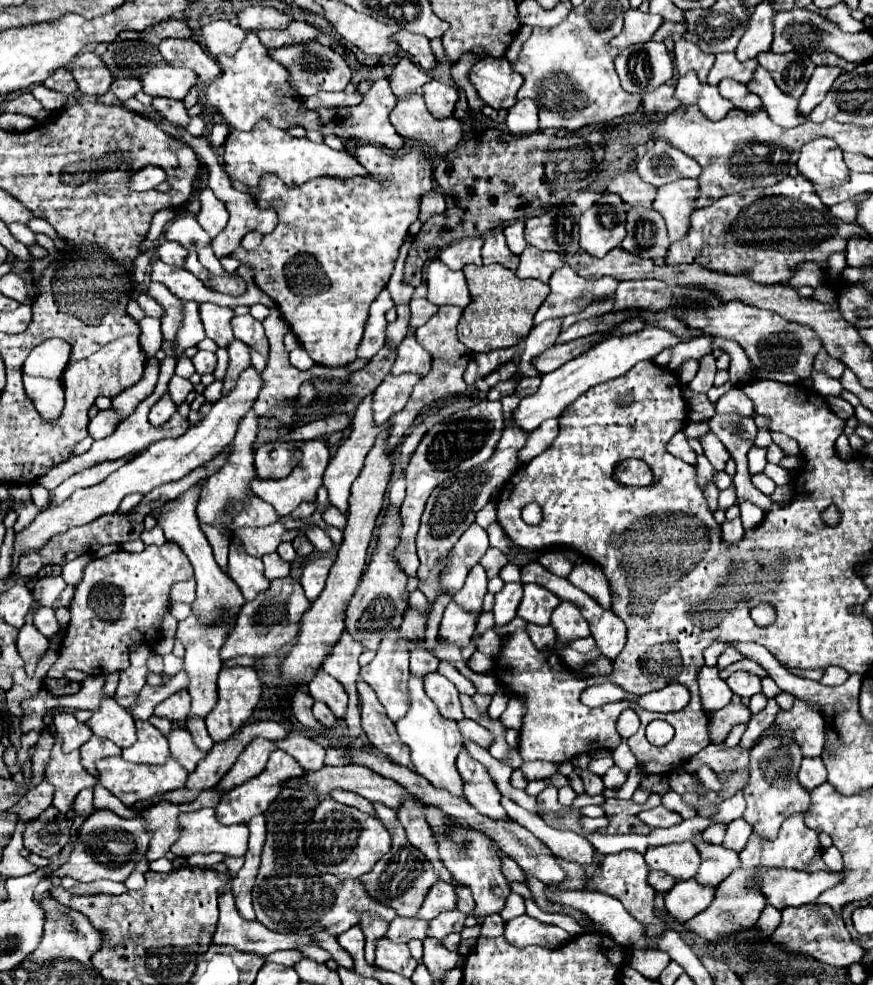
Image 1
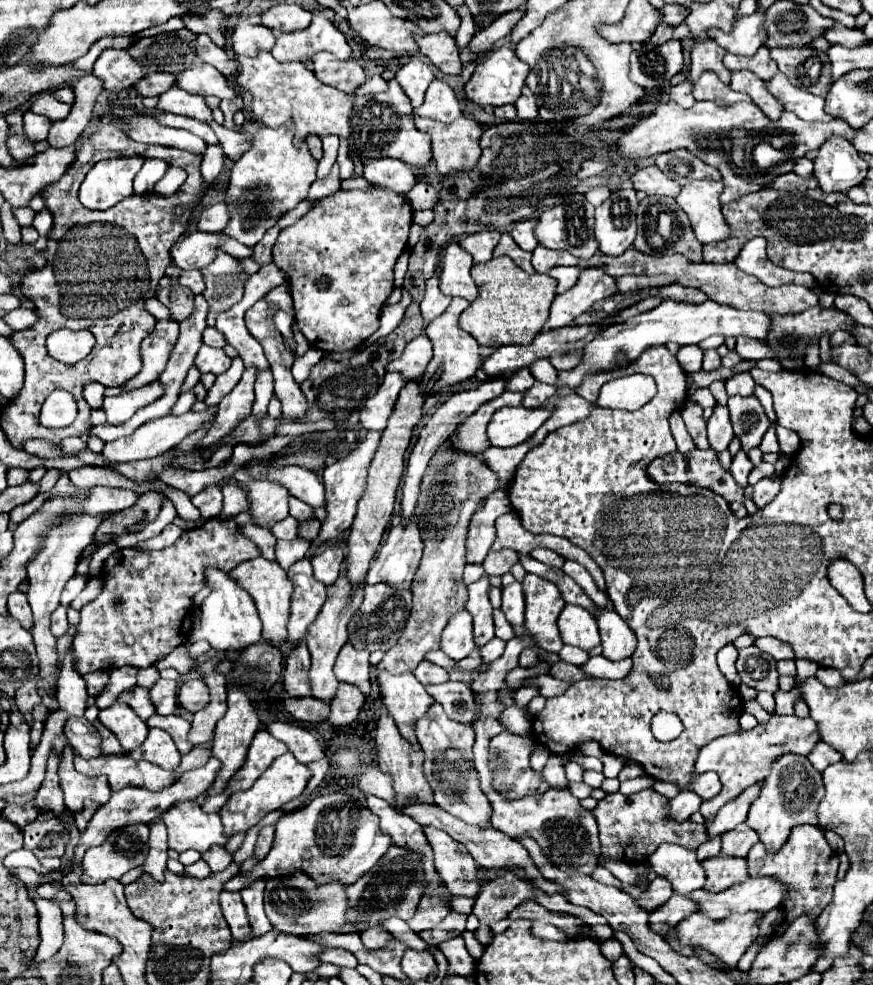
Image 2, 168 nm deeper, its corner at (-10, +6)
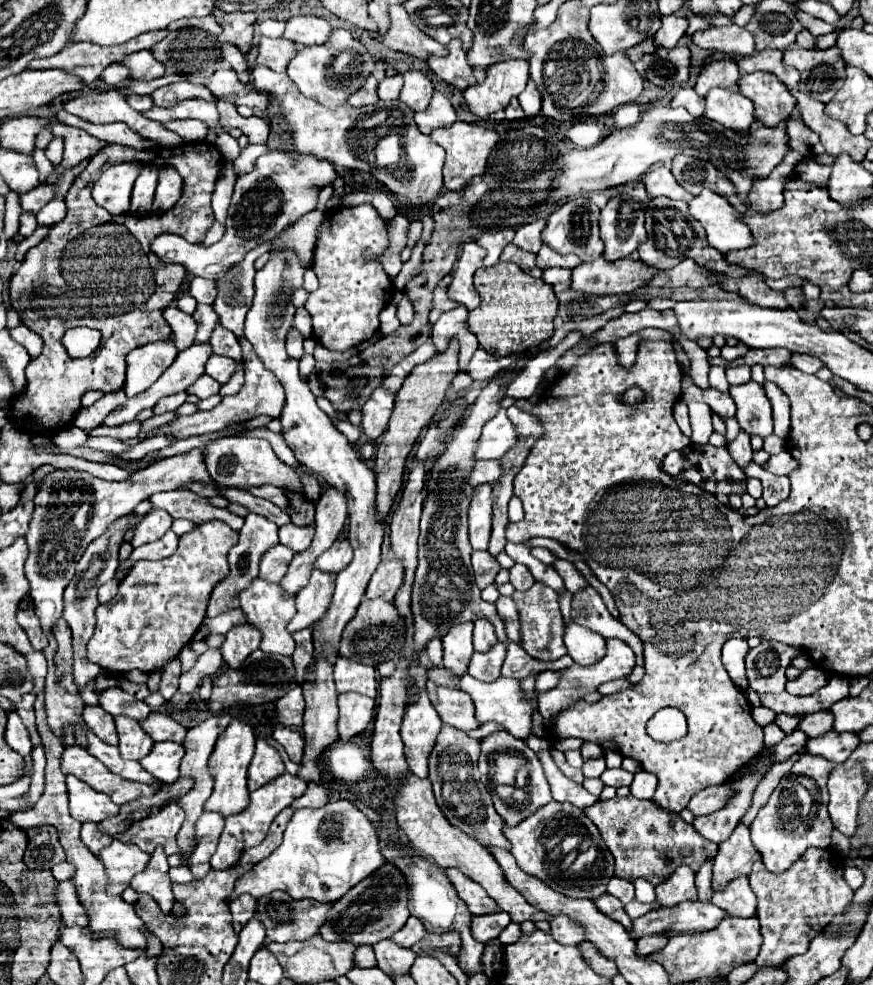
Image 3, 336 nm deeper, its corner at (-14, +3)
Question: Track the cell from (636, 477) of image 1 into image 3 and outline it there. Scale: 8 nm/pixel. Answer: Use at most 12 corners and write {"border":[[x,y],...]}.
{"border":[[727,448],[669,452],[663,472],[711,492],[745,494]]}

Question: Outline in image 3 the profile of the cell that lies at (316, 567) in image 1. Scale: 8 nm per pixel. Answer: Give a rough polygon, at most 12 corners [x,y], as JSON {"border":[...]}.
{"border":[[337,540],[315,568],[339,574],[353,558],[347,540]]}

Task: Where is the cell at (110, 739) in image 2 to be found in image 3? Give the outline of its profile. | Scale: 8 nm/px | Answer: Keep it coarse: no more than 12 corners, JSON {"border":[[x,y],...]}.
{"border":[[85,706],[83,720],[107,744],[117,744],[113,716]]}

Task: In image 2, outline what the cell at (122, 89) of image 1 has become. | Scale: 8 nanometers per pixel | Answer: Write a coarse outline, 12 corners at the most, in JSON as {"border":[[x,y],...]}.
{"border":[[171,73],[145,75],[135,87],[143,97],[159,97],[175,87]]}

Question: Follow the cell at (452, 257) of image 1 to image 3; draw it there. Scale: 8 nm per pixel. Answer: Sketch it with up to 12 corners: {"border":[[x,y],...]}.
{"border":[[511,228],[483,234],[477,244],[487,250],[483,266],[493,266],[513,240]]}

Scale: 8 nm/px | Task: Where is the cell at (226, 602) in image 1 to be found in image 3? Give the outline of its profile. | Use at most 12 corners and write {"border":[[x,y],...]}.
{"border":[[249,622],[225,634],[227,666],[239,668],[259,648],[261,632]]}

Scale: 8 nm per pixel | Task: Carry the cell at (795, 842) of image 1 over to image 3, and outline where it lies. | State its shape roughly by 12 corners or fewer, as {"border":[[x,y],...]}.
{"border":[[831,850],[749,882],[763,936],[757,966],[807,952],[853,898]]}

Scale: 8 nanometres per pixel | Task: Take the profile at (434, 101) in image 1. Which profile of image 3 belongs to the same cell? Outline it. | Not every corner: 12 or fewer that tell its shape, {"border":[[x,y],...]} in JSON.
{"border":[[433,92],[431,104],[415,114],[423,134],[457,120],[449,98]]}

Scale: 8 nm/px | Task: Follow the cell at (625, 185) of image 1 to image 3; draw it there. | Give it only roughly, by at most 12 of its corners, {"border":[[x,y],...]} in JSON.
{"border":[[667,166],[643,176],[651,198],[689,202],[693,196],[677,184]]}

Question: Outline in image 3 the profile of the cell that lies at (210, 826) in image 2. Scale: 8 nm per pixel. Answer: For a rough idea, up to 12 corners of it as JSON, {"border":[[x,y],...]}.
{"border":[[167,804],[159,816],[113,836],[153,852],[181,854],[177,832],[183,808]]}

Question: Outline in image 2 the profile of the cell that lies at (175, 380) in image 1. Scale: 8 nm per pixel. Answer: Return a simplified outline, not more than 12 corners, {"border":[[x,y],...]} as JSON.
{"border":[[193,391],[183,393],[171,415],[191,411],[195,403]]}

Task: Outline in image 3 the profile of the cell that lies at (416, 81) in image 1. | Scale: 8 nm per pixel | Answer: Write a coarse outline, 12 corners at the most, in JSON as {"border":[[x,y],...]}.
{"border":[[419,70],[403,74],[399,100],[415,112],[433,94],[431,80]]}

